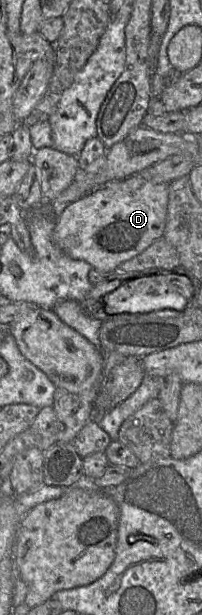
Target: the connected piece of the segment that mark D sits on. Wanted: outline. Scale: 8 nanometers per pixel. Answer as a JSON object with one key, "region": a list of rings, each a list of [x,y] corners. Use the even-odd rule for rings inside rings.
{"region":[[[139,174],[108,182],[60,210],[56,217],[53,240],[72,259],[86,261],[93,269],[107,275],[163,236],[167,219],[168,195],[169,183],[153,183]]]}

